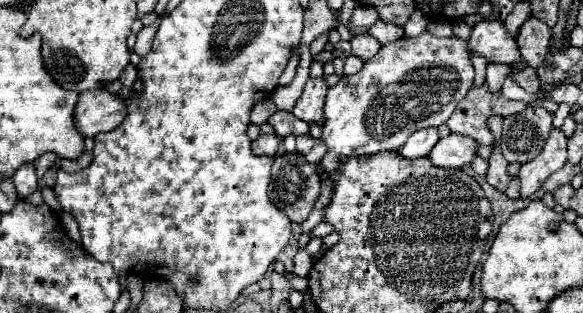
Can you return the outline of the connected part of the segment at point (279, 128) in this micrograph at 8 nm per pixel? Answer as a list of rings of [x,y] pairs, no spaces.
[[[277,111],[267,123],[275,129],[275,133],[279,137],[307,135],[309,133],[309,125],[305,121],[299,121],[293,113],[287,113],[287,111]]]

